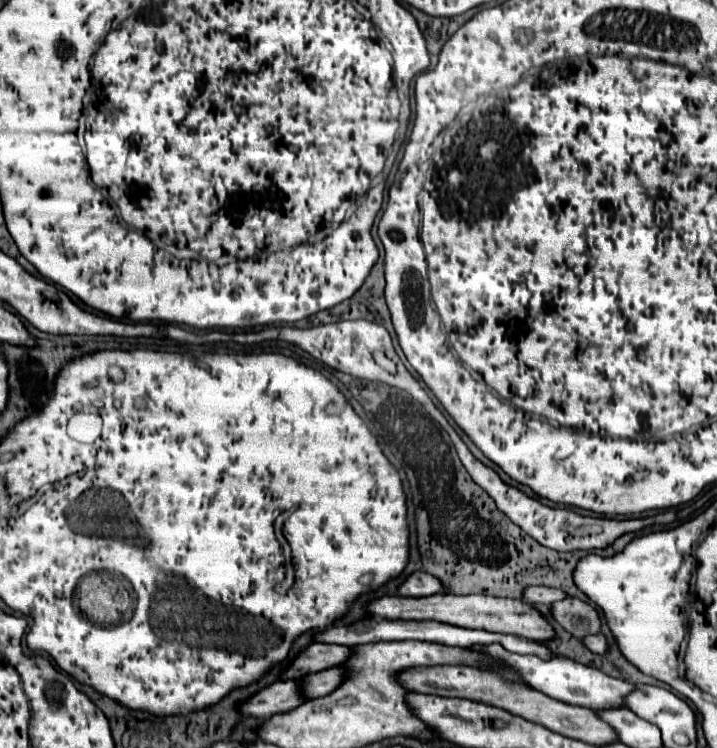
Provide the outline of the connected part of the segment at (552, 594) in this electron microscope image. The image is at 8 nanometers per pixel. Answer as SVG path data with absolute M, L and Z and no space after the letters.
M530 586L524 590L524 600L530 604L542 602L542 604L554 604L558 600L568 598L566 592L560 592L558 588L548 588L548 586Z

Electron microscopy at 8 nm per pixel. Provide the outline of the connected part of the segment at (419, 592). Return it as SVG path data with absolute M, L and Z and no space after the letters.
M414 572L412 576L406 578L406 582L400 586L398 592L400 596L422 598L430 594L446 594L446 588L442 588L442 582L428 572Z

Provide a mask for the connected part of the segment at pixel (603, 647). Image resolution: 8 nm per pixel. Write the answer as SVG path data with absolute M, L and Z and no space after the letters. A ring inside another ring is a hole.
M598 634L598 636L586 636L586 638L582 638L582 642L584 642L592 652L596 652L596 654L606 654L606 652L608 652L608 640L606 640L606 636L602 636L602 634Z

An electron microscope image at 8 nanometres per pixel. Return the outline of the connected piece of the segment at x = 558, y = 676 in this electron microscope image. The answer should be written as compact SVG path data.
M492 644L492 646L486 646L486 648L474 646L472 650L486 652L488 656L498 658L498 660L514 666L514 670L518 670L518 674L528 684L532 684L532 688L538 688L538 692L544 692L546 696L550 696L554 700L560 700L560 702L566 702L566 704L576 704L576 706L590 708L594 712L596 710L610 710L610 708L626 708L624 698L634 690L634 684L612 678L612 676L608 676L608 674L604 674L596 668L578 664L578 662L566 658L566 656L554 656L552 660L542 660L538 656L516 656L516 654L506 652L500 644Z

